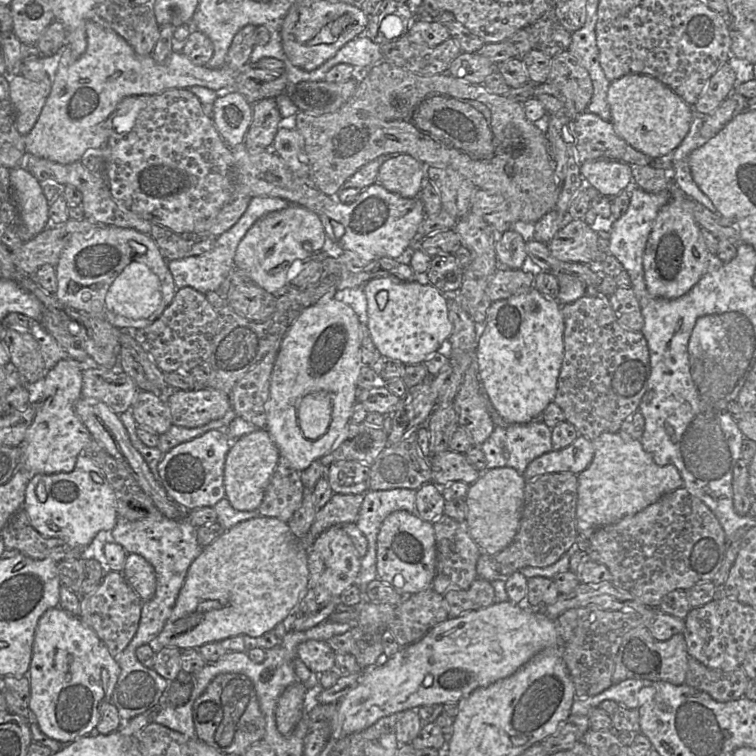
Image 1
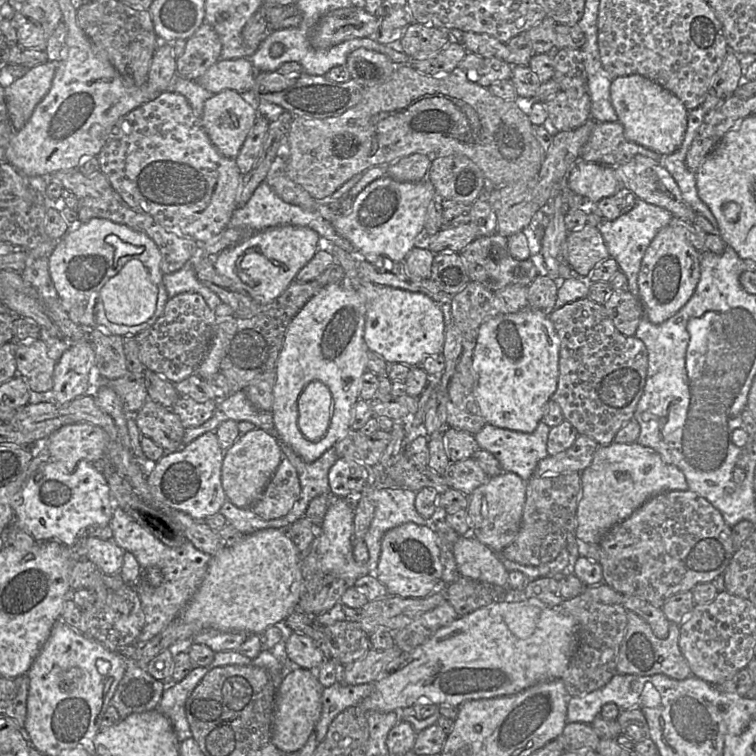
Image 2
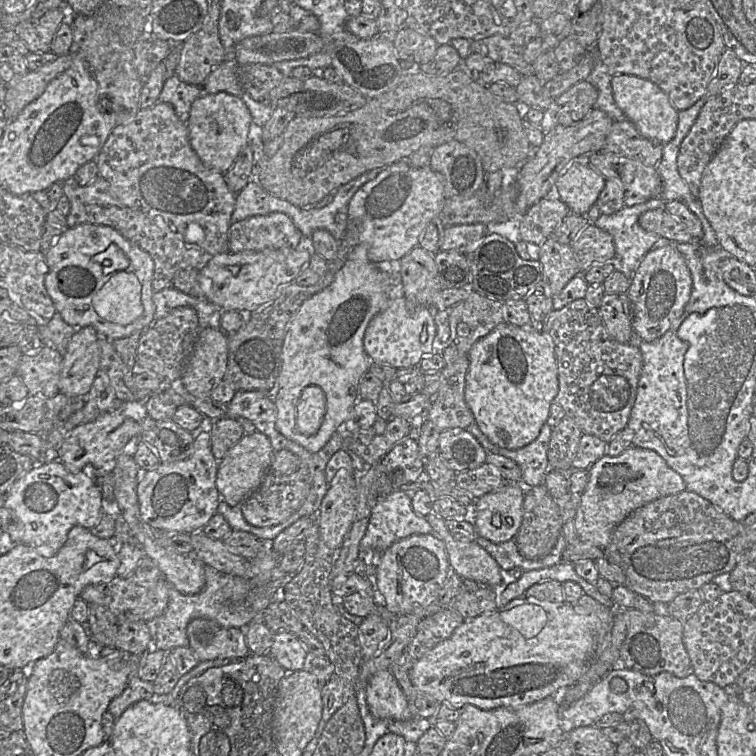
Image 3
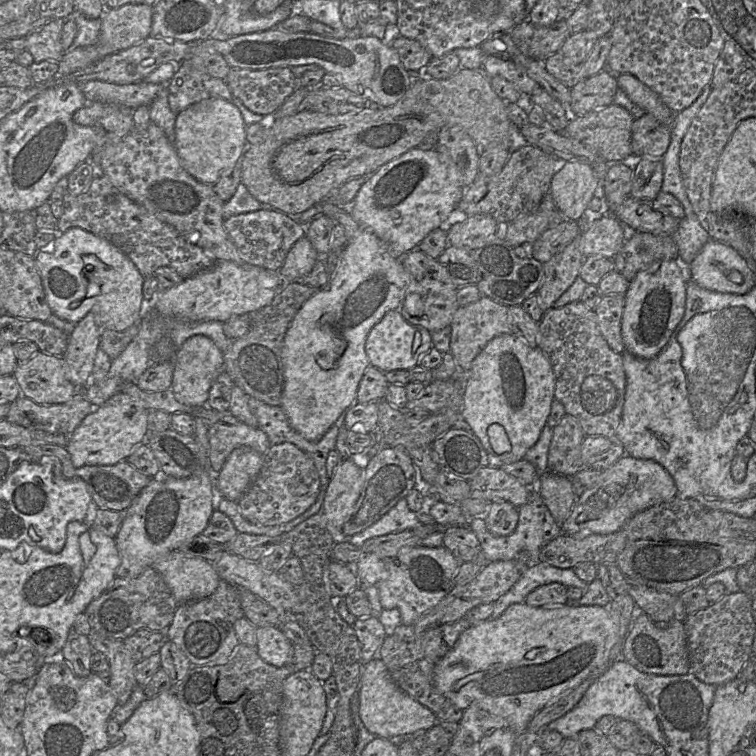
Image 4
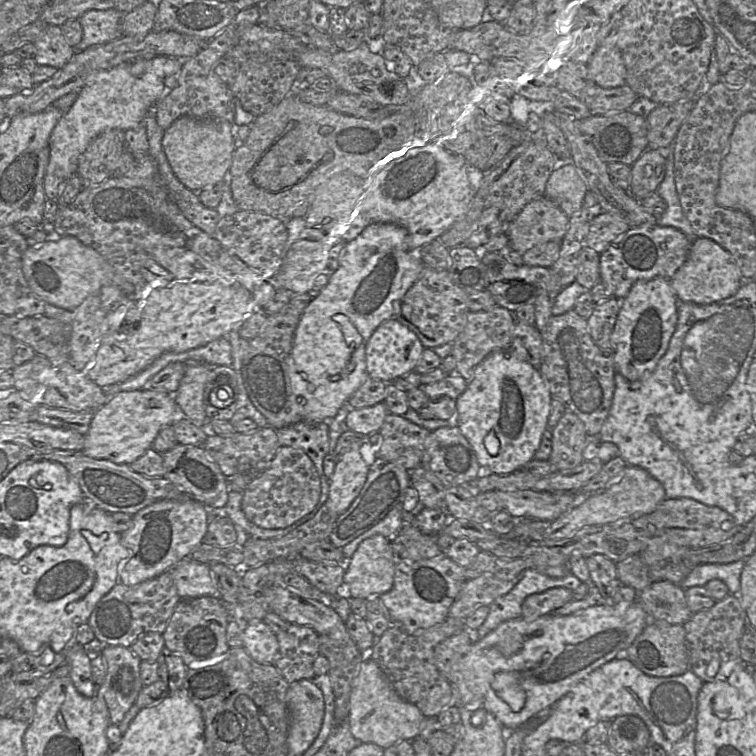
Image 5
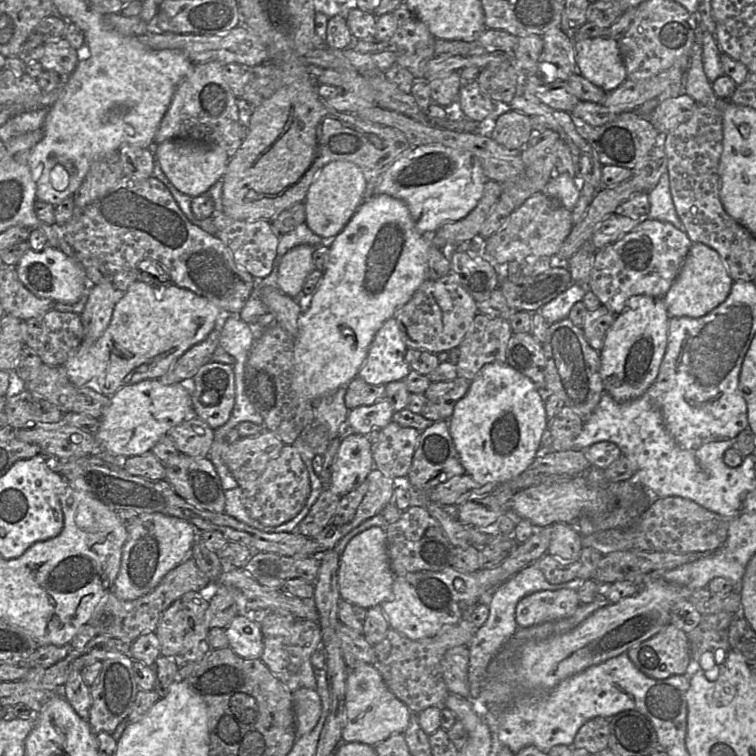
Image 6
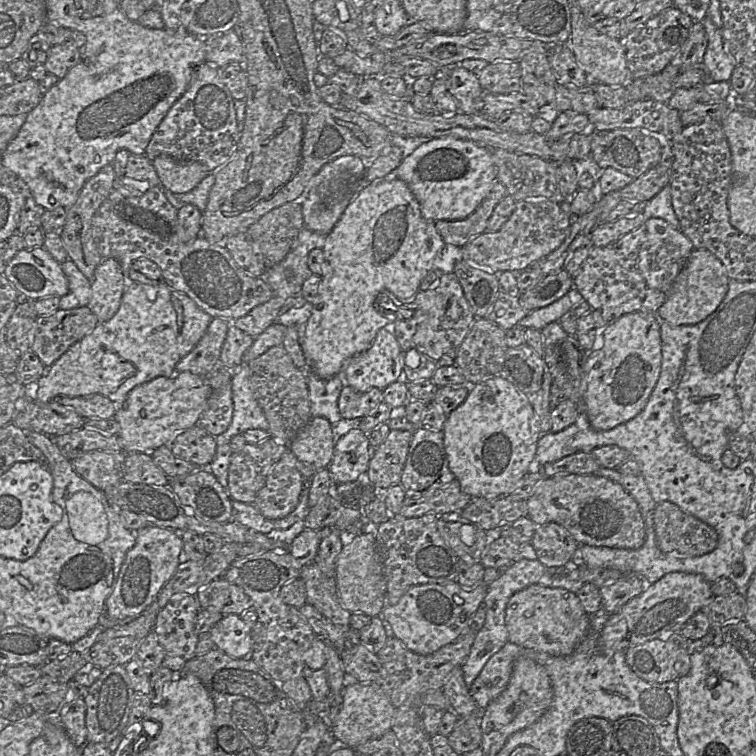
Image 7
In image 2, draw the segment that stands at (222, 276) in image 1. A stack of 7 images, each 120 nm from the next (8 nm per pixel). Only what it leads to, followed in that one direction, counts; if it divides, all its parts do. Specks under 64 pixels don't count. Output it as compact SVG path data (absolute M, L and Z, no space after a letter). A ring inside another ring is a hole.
M262 182L256 188L245 205L237 207L234 210L229 221L229 228L242 229L244 232L248 233L248 236L268 228L283 225L309 227L316 231L321 238L331 241L347 253L350 254L355 250L352 243L339 235L332 222L326 219L320 211L316 209L305 209L297 205L286 203L273 191L267 182ZM186 263L181 269L163 275L163 285L169 299L181 293L191 292L200 294L213 311L221 303L218 295L198 280L192 263Z

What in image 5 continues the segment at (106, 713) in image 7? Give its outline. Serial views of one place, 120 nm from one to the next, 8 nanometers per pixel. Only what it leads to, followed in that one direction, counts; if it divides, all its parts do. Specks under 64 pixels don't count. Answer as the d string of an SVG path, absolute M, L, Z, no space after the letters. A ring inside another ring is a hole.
M103 646L100 654L106 664L106 676L103 683L97 687L96 695L102 696L105 700L110 723L118 726L128 710L136 703L137 696L143 687L139 669L141 660L130 648L123 646Z

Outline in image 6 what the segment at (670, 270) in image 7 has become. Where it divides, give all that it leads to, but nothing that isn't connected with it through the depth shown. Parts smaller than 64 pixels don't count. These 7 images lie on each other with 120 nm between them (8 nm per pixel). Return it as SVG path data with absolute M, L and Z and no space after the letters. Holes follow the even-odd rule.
M641 219L632 231L596 252L587 289L597 296L601 305L615 315L625 310L626 302L632 296L663 298L676 280L692 245L685 231L678 230L671 223Z

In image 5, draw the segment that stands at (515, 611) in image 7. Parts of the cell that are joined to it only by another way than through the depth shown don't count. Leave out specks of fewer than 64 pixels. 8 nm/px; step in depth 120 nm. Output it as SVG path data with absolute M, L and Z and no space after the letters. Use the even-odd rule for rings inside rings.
M554 587L542 593L532 594L522 604L522 618L534 621L540 616L551 614L572 600L573 591L564 587Z

